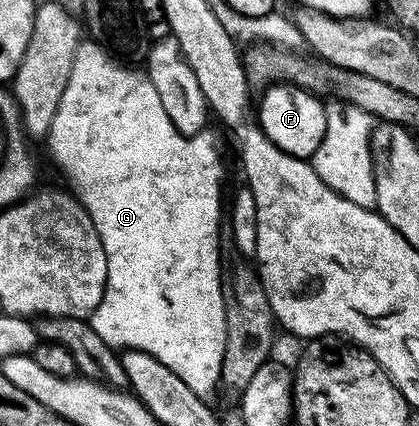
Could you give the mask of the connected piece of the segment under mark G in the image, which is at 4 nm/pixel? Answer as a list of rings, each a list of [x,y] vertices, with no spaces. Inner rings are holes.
[[[88,41],[81,42],[80,51],[76,55],[74,61],[74,69],[70,73],[70,81],[66,93],[62,93],[62,101],[58,105],[58,113],[54,117],[54,125],[50,132],[50,140],[52,139],[52,155],[56,158],[58,166],[64,170],[64,175],[77,187],[74,195],[80,200],[82,206],[89,211],[90,217],[93,218],[93,223],[97,227],[105,247],[106,253],[106,269],[108,270],[108,283],[105,286],[105,295],[101,304],[91,315],[90,322],[94,333],[98,333],[98,337],[102,337],[102,341],[106,341],[114,349],[131,349],[140,352],[141,355],[149,355],[158,361],[162,361],[162,365],[166,365],[166,369],[174,369],[174,373],[178,373],[178,377],[182,377],[182,381],[186,381],[186,385],[190,385],[190,389],[194,389],[194,393],[198,393],[201,397],[208,397],[208,394],[215,389],[216,383],[221,382],[222,372],[224,369],[224,350],[227,345],[228,333],[226,331],[226,309],[224,308],[224,284],[222,282],[222,262],[220,263],[220,214],[225,214],[226,205],[224,209],[224,159],[220,156],[220,143],[211,135],[211,130],[205,129],[199,131],[197,135],[191,137],[178,133],[178,129],[174,129],[174,121],[170,121],[170,117],[166,117],[166,109],[162,109],[162,100],[158,98],[158,89],[154,89],[152,82],[148,80],[147,74],[138,72],[139,70],[133,69],[131,66],[125,65],[123,62],[117,61],[115,58],[107,59],[94,44]]]

